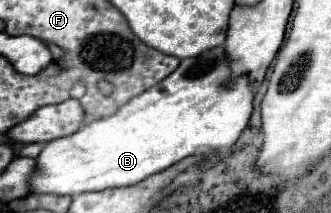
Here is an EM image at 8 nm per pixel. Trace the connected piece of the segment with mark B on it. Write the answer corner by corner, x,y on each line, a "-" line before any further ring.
221,47
211,49
193,59
183,59
181,65
167,79
127,101
117,113
103,119
95,119
69,137
45,143
41,155
37,157
37,175
31,179
33,193
59,193
75,197
87,191
129,187
173,167
185,157
207,151
229,151
247,127
247,121
253,111
253,89
249,85
249,79
237,77
227,89
223,87
223,81
229,81
229,77
231,73

